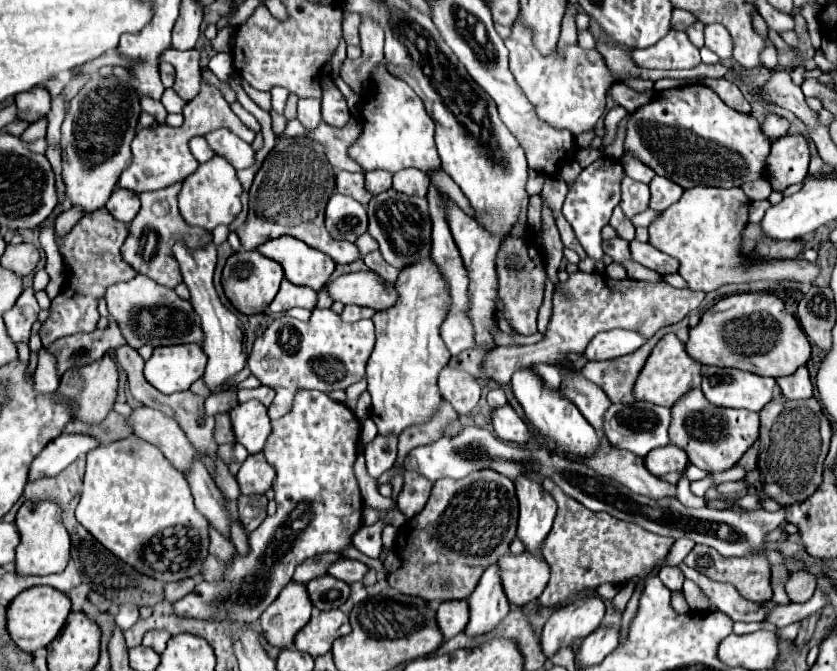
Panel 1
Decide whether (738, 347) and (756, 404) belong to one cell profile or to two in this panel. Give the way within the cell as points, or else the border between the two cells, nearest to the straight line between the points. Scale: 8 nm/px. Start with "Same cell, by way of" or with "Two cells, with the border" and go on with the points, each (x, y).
Two cells, with the border (703, 365), (735, 368), (738, 370), (745, 370), (746, 372), (752, 372), (752, 374), (758, 374), (758, 376), (772, 377), (776, 379)

